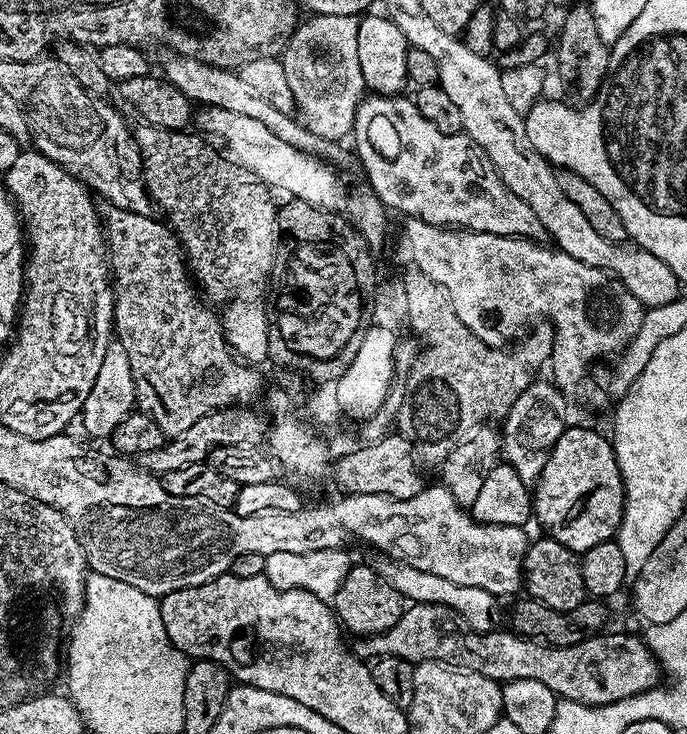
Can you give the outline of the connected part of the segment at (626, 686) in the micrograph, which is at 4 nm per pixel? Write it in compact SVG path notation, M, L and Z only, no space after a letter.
M412 604L405 607L402 618L398 618L390 630L357 639L354 651L365 662L382 656L402 658L413 666L423 660L437 660L453 668L481 672L497 682L534 679L548 686L559 699L593 706L613 704L657 687L659 680L656 679L661 679L662 669L647 643L628 632L607 632L593 634L581 644L554 646L543 640L529 640L511 630L473 632L446 606Z

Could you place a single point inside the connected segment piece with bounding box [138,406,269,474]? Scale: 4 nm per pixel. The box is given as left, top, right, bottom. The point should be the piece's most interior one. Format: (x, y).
(235, 425)

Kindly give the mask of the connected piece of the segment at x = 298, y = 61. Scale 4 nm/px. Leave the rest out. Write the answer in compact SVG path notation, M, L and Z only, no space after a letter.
M313 16L308 21L297 23L291 36L287 37L284 56L279 57L280 65L286 72L286 82L290 82L290 94L295 107L300 108L302 123L312 134L333 142L343 141L352 133L352 123L356 117L356 107L366 95L366 85L362 78L362 62L358 62L358 26L360 20L354 16Z

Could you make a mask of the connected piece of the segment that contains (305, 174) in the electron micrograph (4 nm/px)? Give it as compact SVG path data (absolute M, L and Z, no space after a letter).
M204 106L195 113L194 120L197 125L200 123L201 133L209 137L217 136L212 138L223 145L227 155L237 164L246 166L246 170L258 174L258 178L262 178L262 182L269 188L281 188L282 191L288 192L284 194L289 197L310 202L316 208L340 210L345 207L345 193L340 193L340 188L328 169L331 167L312 153L298 150L290 146L290 142L282 142L278 134L273 134L269 127L262 125L257 119L250 118L249 115L234 114L229 110Z

